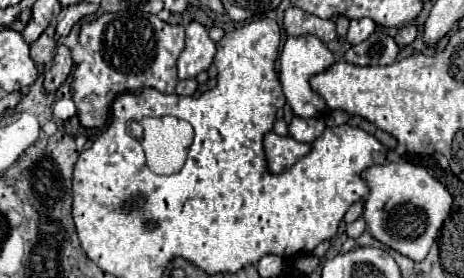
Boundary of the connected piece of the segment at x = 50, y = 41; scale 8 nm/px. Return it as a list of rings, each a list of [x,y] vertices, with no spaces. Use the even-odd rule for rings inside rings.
[[[50,25],[32,45],[30,45],[30,55],[34,59],[34,63],[46,65],[52,61],[54,57],[54,49],[56,49],[56,41],[54,41],[54,27]]]

